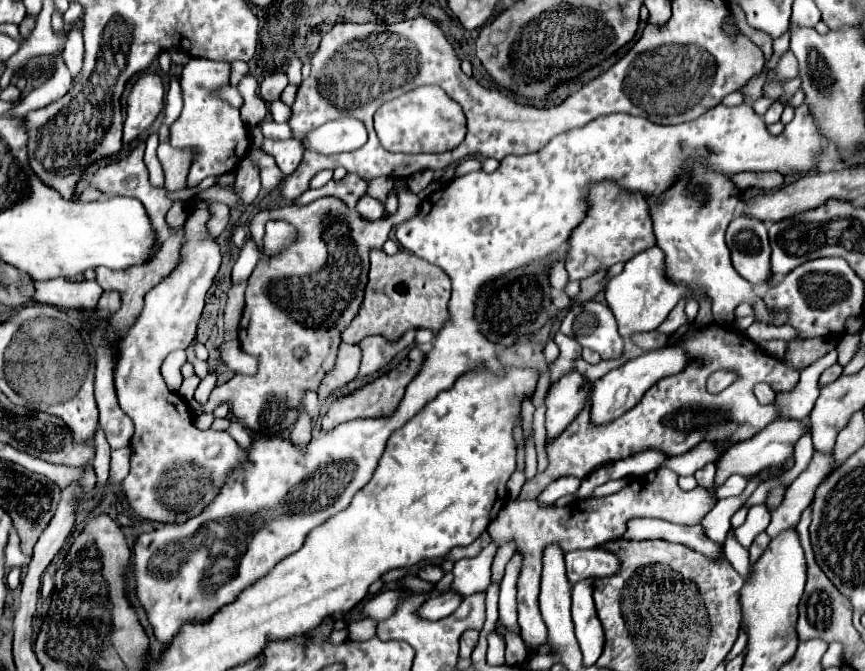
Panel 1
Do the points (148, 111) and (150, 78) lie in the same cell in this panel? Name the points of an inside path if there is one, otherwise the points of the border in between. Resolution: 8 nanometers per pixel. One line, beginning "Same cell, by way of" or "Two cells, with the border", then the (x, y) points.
Same cell, by way of (145, 96)

